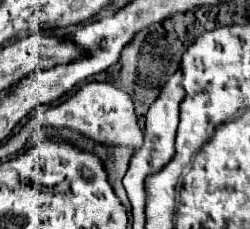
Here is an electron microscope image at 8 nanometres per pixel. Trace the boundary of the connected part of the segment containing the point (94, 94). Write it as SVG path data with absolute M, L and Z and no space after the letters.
M85 84L75 96L71 96L67 102L47 108L45 118L39 118L39 126L45 124L49 128L69 128L77 134L83 134L91 142L97 142L101 146L127 146L127 148L141 148L143 144L143 132L137 124L137 116L133 110L131 98L115 88L113 84Z

